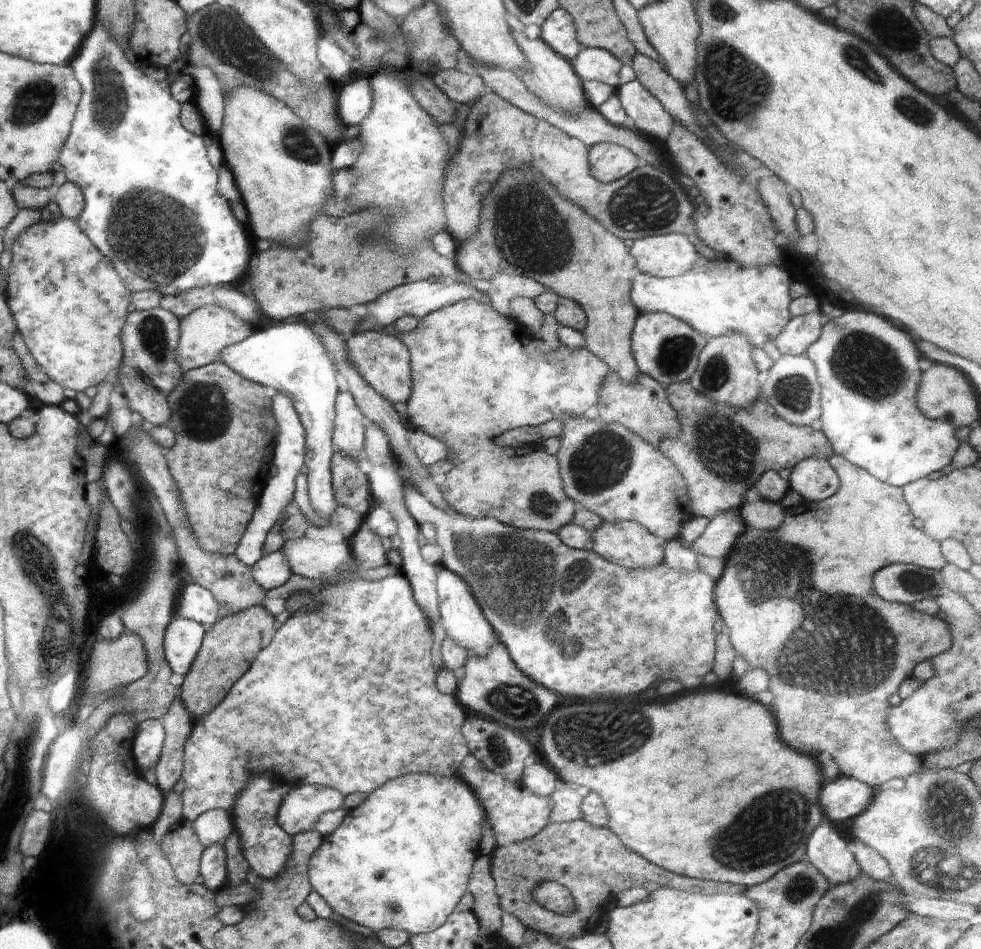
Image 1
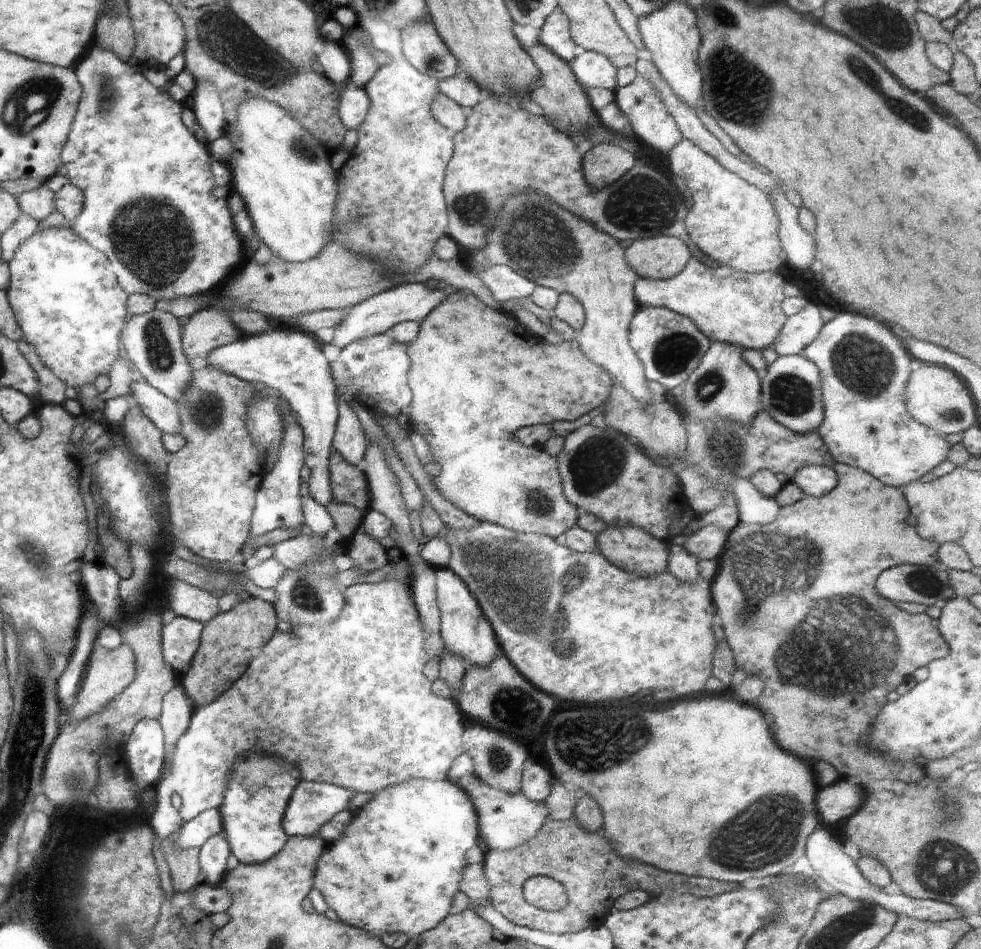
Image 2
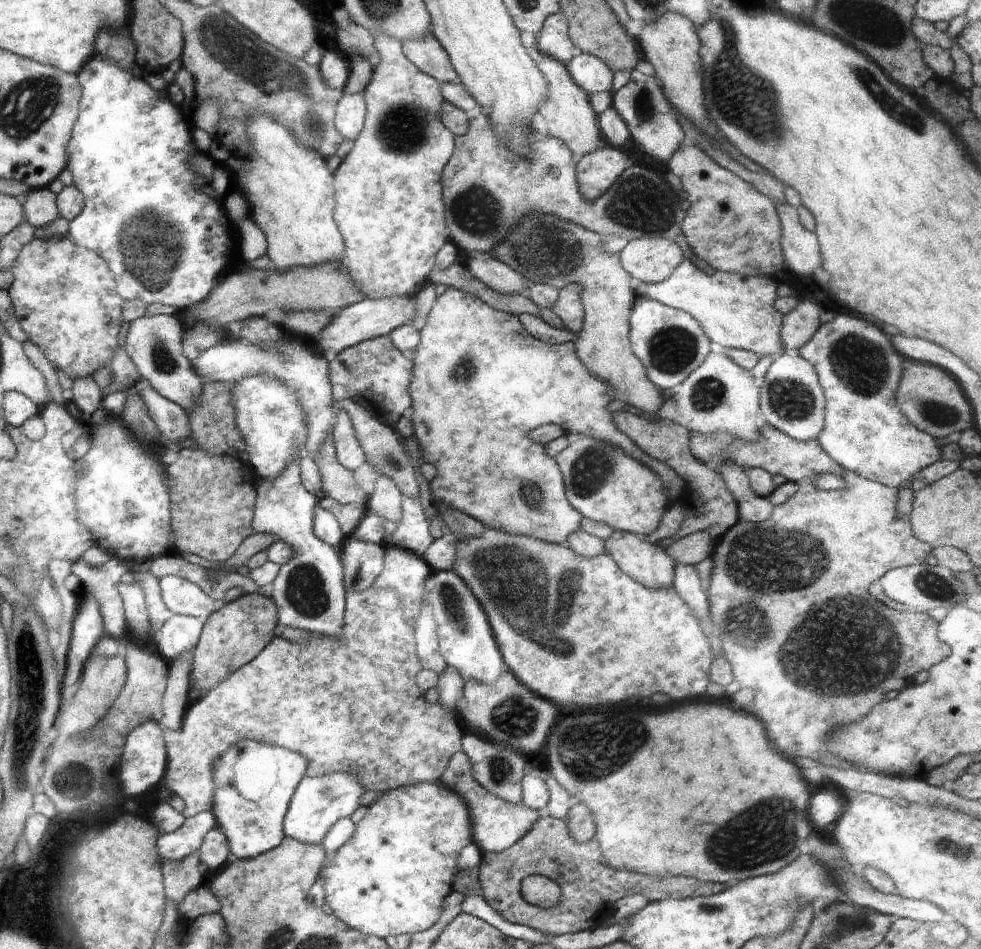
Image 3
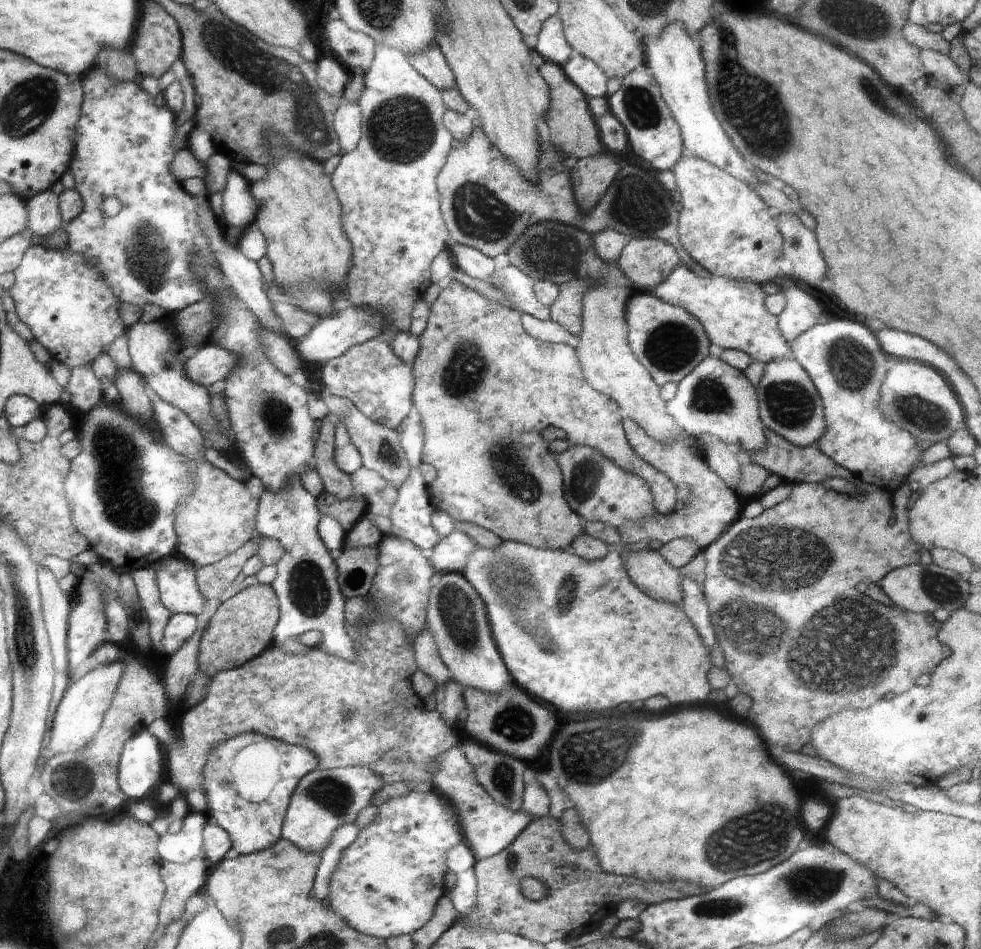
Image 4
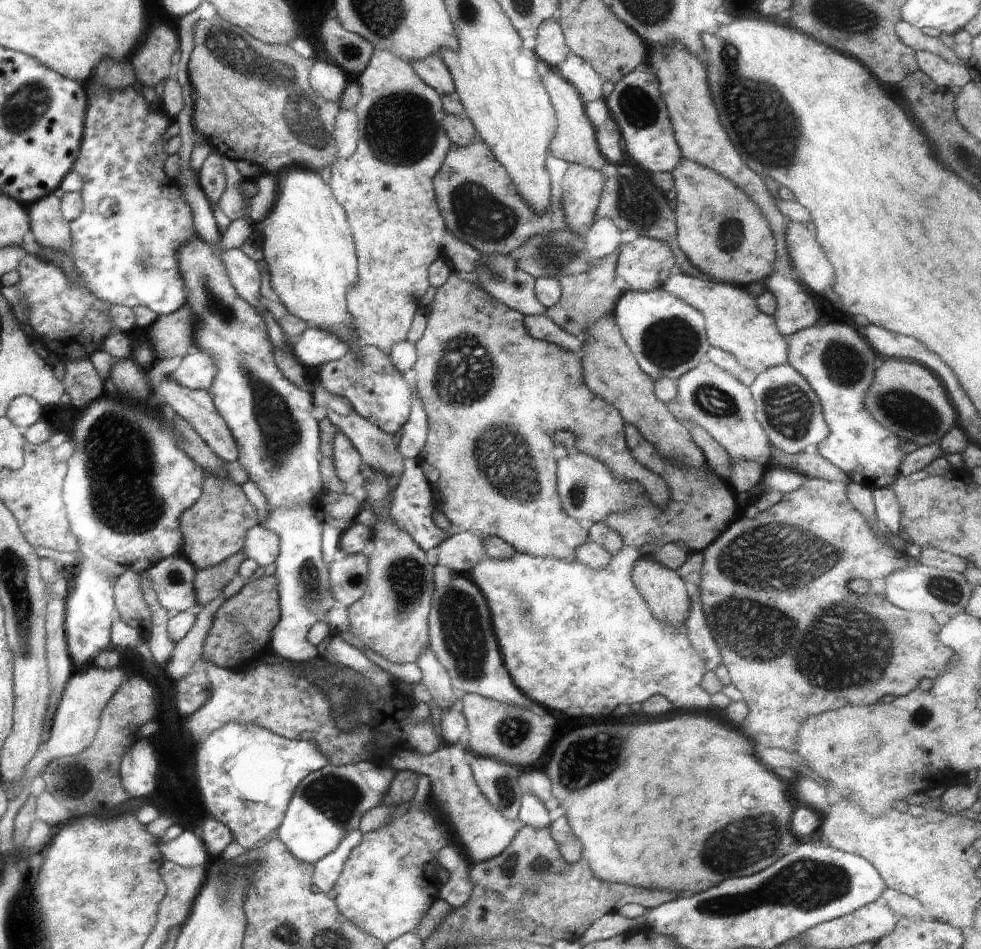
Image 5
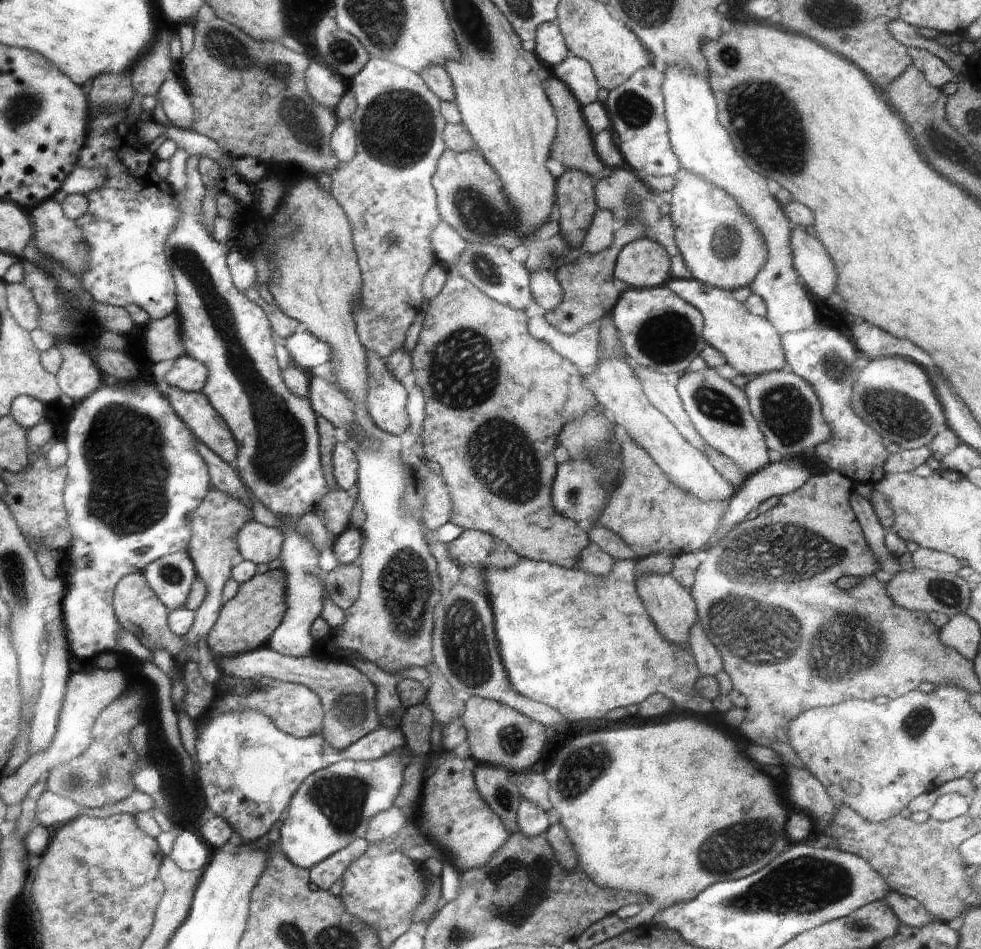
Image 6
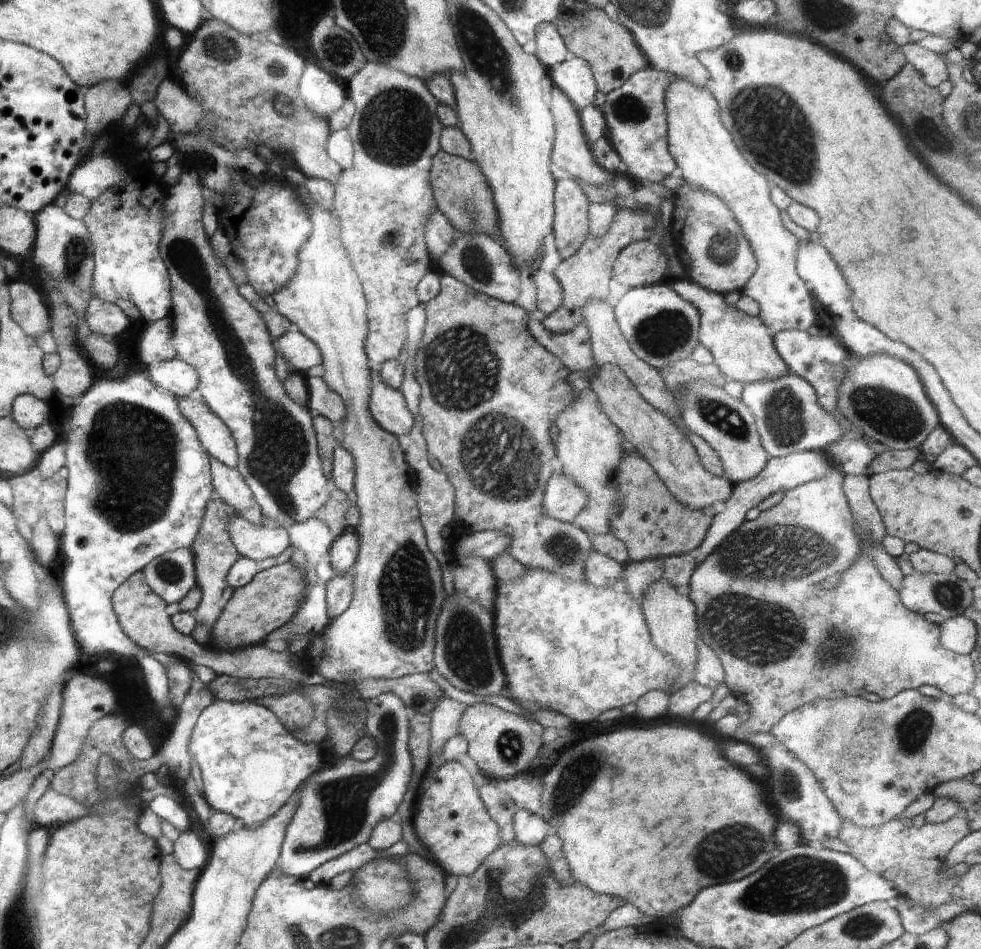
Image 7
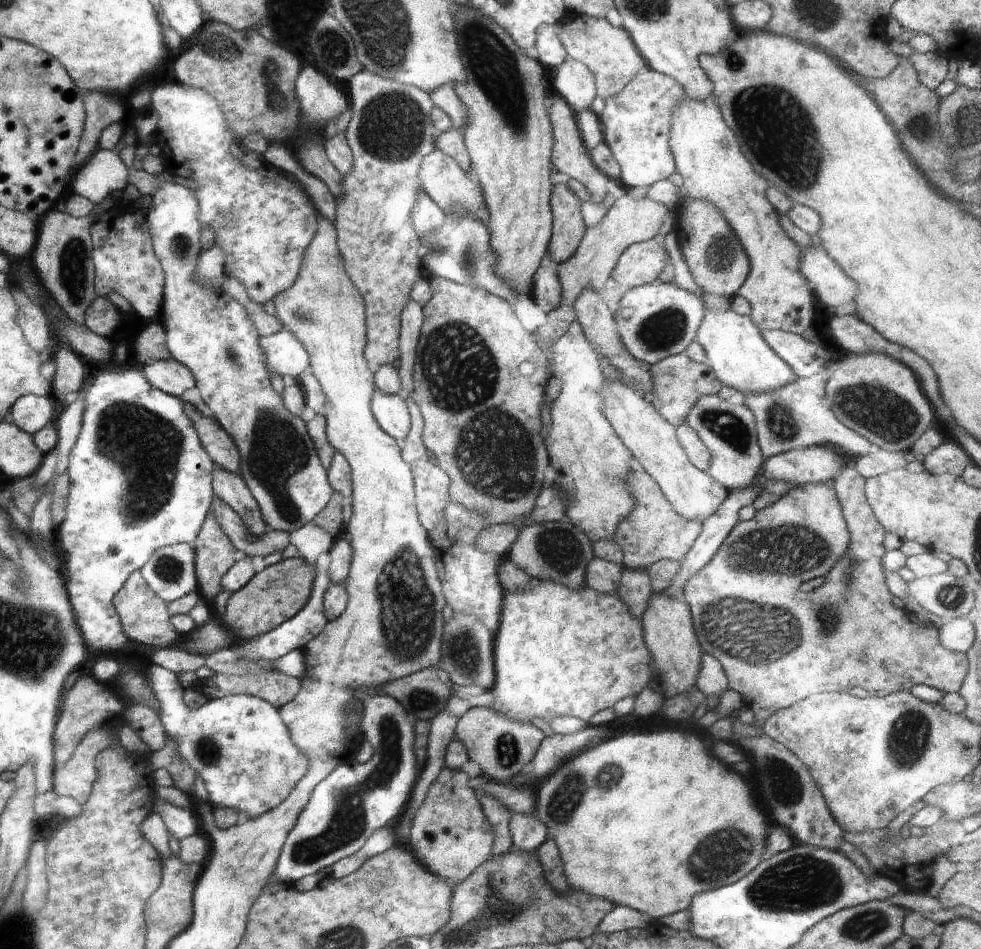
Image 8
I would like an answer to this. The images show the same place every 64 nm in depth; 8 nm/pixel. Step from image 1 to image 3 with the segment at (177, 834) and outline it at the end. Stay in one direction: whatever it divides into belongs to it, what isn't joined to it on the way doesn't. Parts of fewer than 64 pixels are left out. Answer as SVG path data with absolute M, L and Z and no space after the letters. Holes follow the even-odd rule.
M197 851L188 854L180 862L164 860L162 876L166 898L181 903L188 892L207 884L209 872L202 864Z

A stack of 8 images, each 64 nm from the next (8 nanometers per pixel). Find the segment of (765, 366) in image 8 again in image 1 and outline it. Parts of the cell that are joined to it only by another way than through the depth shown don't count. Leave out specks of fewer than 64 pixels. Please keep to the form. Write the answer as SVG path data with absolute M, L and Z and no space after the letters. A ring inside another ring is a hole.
M698 258L696 264L680 278L652 278L636 274L632 288L632 302L638 310L664 310L690 322L704 336L716 338L730 332L744 334L754 347L762 347L776 338L790 320L788 274L776 266L742 268L730 260L710 262Z

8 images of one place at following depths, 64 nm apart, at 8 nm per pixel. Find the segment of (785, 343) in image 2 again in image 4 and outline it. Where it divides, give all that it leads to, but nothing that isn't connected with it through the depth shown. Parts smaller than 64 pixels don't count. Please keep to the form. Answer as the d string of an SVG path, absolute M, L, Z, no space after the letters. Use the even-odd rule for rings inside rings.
M786 288L786 308L778 316L778 328L786 342L794 342L798 334L812 328L822 314L816 300L798 288Z

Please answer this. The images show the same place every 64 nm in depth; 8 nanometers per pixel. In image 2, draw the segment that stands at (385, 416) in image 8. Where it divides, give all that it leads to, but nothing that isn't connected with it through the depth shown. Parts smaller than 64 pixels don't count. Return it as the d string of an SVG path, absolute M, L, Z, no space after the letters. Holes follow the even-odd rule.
M386 334L368 336L358 342L350 342L348 348L344 348L336 362L330 364L334 384L338 390L338 399L343 396L342 386L350 390L346 398L362 398L366 408L380 410L386 416L396 416L412 402L410 388L406 384L406 374L410 368L410 360L406 354L405 343L394 342ZM342 384L342 386L340 386Z

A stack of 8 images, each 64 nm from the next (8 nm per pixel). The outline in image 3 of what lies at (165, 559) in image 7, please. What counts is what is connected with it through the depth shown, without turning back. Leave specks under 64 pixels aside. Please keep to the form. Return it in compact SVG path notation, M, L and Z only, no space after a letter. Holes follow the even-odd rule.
M164 576L162 580L159 579L159 587L162 600L170 612L188 614L204 621L222 605L185 578Z

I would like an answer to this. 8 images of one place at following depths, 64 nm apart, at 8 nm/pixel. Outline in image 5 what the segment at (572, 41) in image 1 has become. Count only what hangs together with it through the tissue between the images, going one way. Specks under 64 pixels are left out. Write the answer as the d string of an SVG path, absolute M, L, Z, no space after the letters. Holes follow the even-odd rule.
M544 20L538 28L538 36L536 36L538 44L534 48L534 52L548 64L548 66L558 66L566 56L568 56L568 48L564 44L564 36L562 36L562 28L558 26L556 20Z

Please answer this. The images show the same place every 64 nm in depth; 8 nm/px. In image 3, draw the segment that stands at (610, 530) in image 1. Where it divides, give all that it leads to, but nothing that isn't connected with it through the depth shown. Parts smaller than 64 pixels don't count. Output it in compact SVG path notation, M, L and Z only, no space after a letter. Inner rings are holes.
M614 532L606 540L606 548L618 566L646 588L666 588L674 580L674 560L659 544L650 544L645 536Z

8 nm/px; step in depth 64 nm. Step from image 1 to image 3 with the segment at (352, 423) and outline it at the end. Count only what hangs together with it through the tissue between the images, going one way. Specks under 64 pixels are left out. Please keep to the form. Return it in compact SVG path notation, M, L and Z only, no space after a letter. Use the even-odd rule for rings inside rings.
M342 409L337 411L337 421L332 429L334 448L338 462L348 470L356 470L362 462L366 462L365 452L358 440L358 434L354 430L350 414Z

